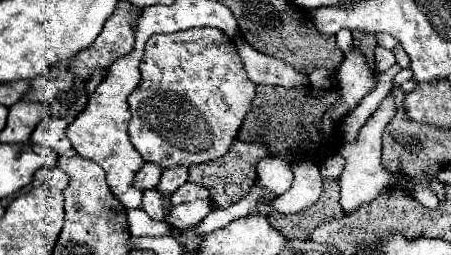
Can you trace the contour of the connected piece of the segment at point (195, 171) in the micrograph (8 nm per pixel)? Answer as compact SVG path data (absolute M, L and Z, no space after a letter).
M235 140L229 148L229 152L221 158L217 158L215 162L203 162L199 166L191 166L189 168L189 180L193 184L199 184L203 188L207 188L211 192L211 200L215 202L217 208L227 208L231 204L235 204L239 198L243 198L243 194L247 194L247 190L251 190L251 186L257 182L257 164L267 156L267 148L261 142L241 142Z

